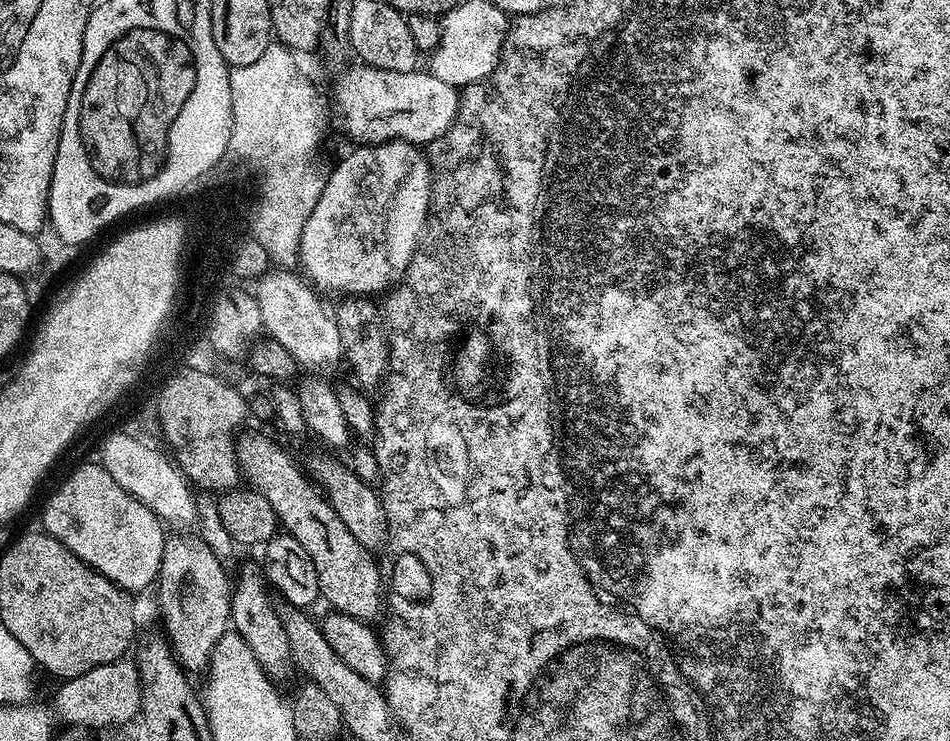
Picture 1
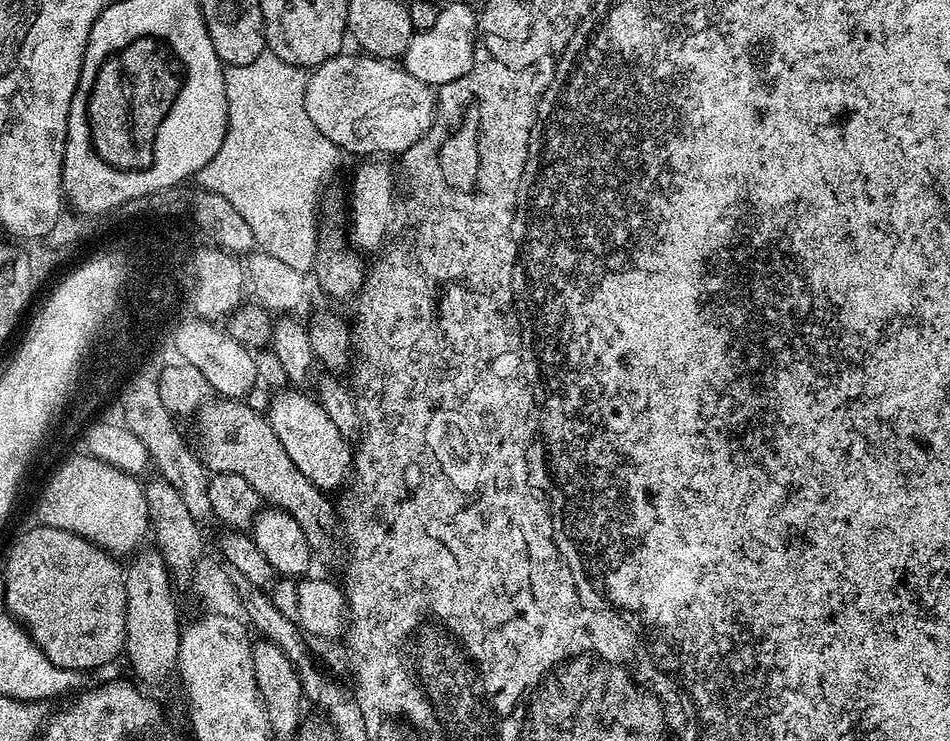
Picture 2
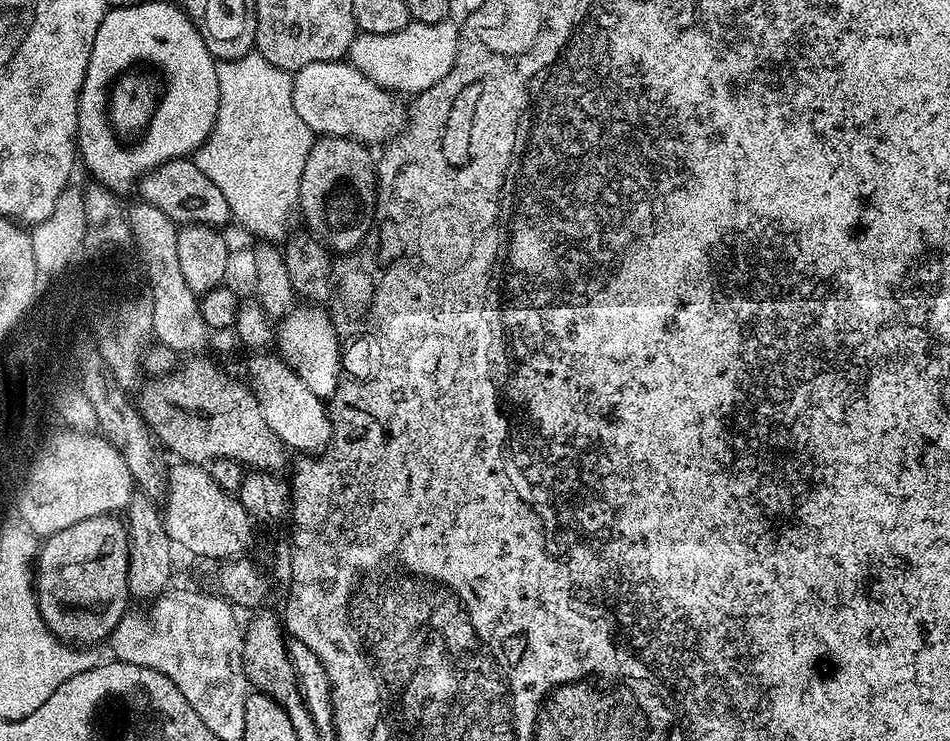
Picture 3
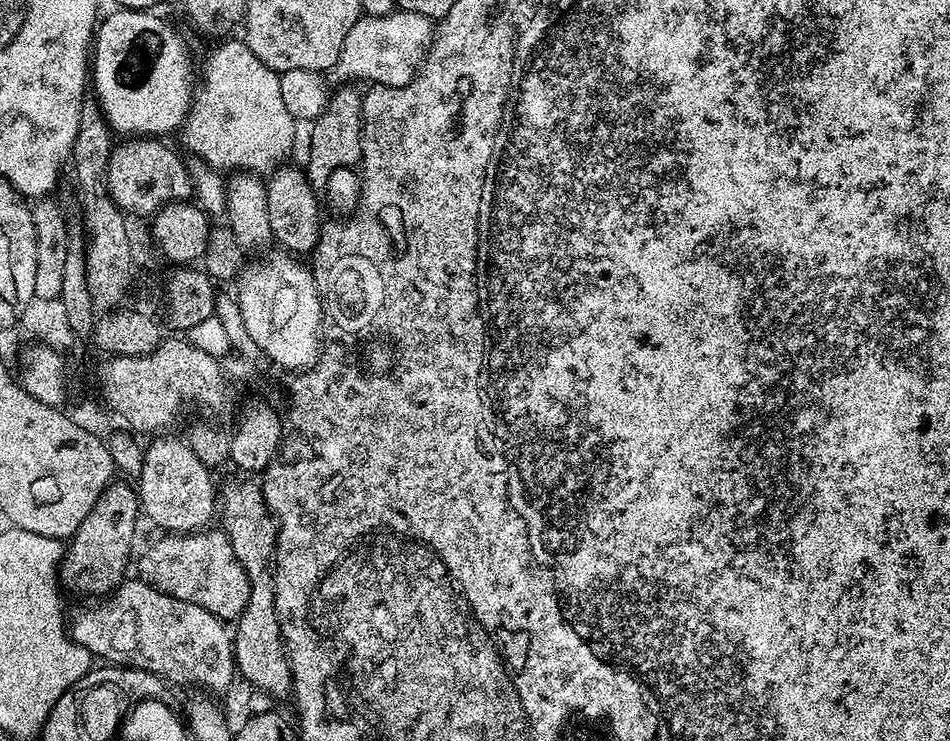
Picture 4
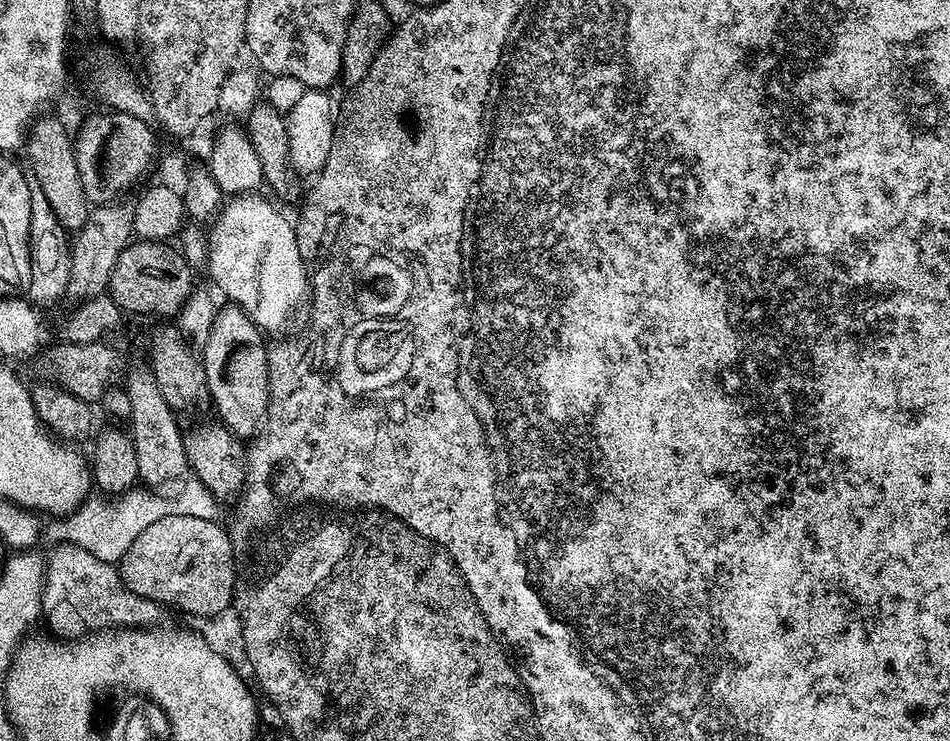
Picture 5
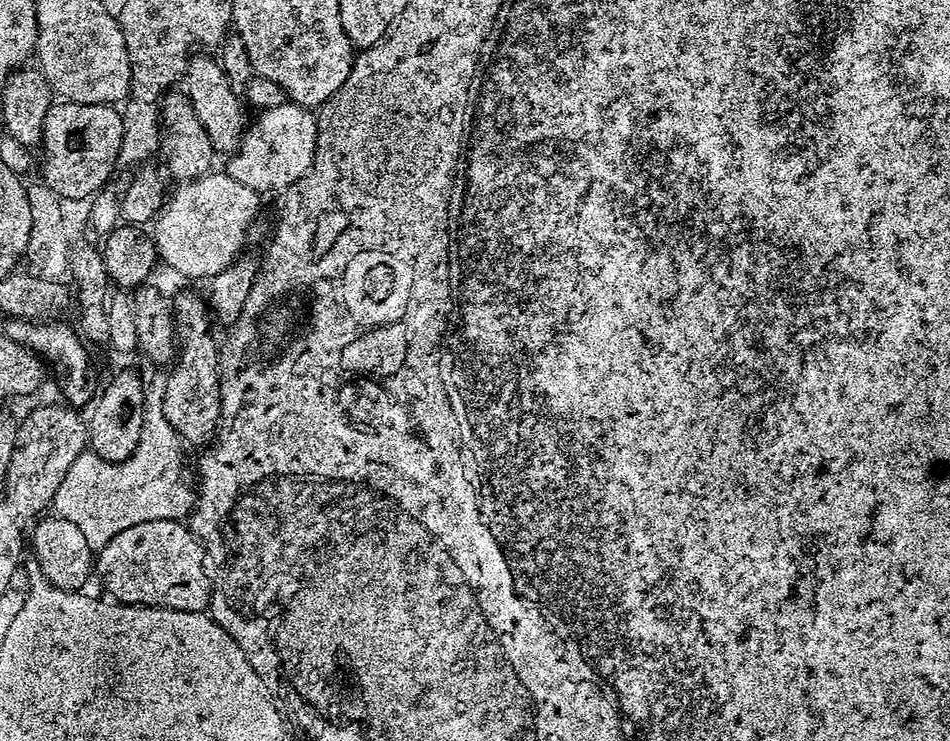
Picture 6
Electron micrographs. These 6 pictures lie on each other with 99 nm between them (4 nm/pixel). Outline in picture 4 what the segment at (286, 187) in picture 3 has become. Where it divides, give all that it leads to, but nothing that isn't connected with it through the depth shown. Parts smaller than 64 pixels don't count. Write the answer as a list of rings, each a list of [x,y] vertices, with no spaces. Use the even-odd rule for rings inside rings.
[[[226,40],[208,58],[204,90],[193,97],[182,135],[193,157],[201,158],[220,172],[249,171],[264,174],[281,165],[292,150],[296,121],[283,105],[279,73],[266,66],[244,41]]]

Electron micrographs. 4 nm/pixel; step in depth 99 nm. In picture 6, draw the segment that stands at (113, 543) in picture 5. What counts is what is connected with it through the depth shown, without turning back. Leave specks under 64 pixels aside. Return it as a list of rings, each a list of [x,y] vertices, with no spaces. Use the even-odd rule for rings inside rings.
[[[162,366],[151,370],[144,379],[142,435],[134,454],[122,463],[112,463],[90,448],[84,449],[55,491],[53,511],[73,522],[94,550],[104,548],[114,535],[130,526],[158,520],[181,521],[196,505],[195,471],[184,466],[183,439],[166,421],[162,409],[169,371]]]

